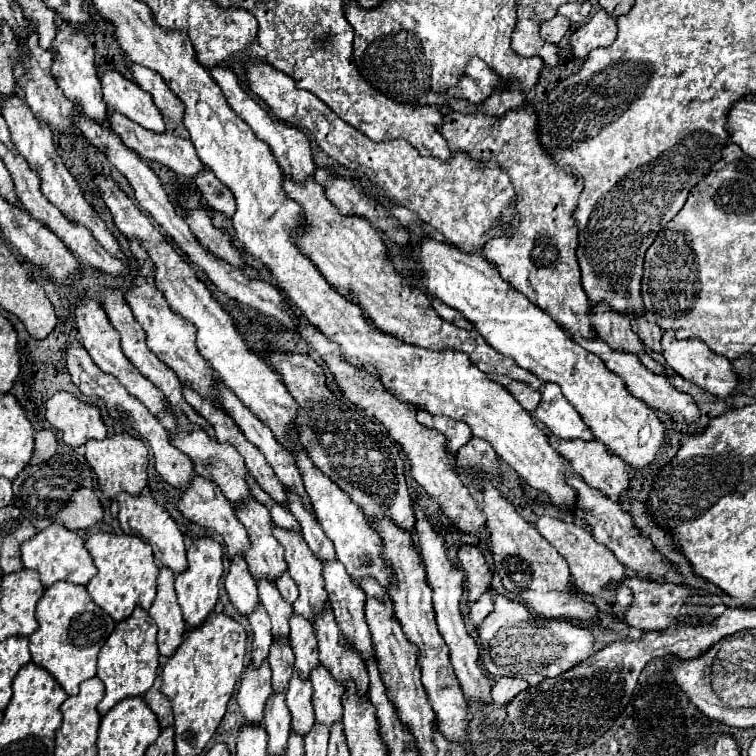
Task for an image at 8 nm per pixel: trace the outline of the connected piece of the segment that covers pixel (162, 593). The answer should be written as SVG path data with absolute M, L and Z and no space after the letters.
M160 568L158 572L158 594L148 610L152 620L158 626L158 648L164 658L174 656L182 644L186 624L182 624L182 614L174 596L174 574L170 568Z

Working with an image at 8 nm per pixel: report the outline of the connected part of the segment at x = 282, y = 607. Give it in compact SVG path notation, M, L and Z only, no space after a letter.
M268 578L258 580L258 598L260 598L262 606L266 608L270 620L272 620L272 634L276 638L286 638L290 632L288 618L292 614L292 606L284 602L276 584Z

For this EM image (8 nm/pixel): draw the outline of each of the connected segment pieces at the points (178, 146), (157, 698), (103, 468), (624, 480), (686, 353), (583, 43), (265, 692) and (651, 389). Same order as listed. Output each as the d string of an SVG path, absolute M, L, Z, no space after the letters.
M110 110L108 112L108 124L110 128L120 136L120 140L130 148L134 150L138 156L142 156L144 160L156 160L160 164L164 164L166 168L174 170L176 174L182 174L182 176L188 176L188 178L194 178L204 166L200 162L200 158L196 156L196 150L192 146L190 140L184 140L184 138L178 138L178 136L172 136L172 134L164 134L164 136L156 136L152 132L146 132L144 128L138 128L138 124L126 120L126 116L120 116L118 112Z
M150 688L144 696L144 702L154 710L154 714L156 714L156 718L158 718L158 724L160 724L160 728L164 730L164 728L168 728L168 726L172 726L172 706L170 706L170 700L160 692L160 690L156 690L156 688Z
M114 434L100 442L90 442L84 446L86 460L96 474L98 490L108 498L114 500L120 492L128 492L132 496L140 496L146 486L146 468L148 468L148 450L142 440L132 438L130 434Z
M546 432L546 436L548 436L550 446L556 448L558 454L568 460L568 464L572 466L572 472L582 476L586 480L586 484L590 484L592 488L596 488L600 492L606 492L608 496L620 496L622 492L626 492L628 480L630 480L628 472L626 472L626 464L618 456L614 456L610 450L606 452L606 446L602 442L598 442L598 440L590 440L590 442L586 442L586 440L560 440L550 432Z
M664 330L662 348L664 348L664 358L666 358L668 366L676 374L680 374L684 380L694 382L700 388L704 388L704 390L708 390L708 392L712 392L714 396L720 396L720 398L726 398L736 388L738 378L732 370L732 364L726 358L710 352L710 348L706 348L706 344L702 344L702 340L698 340L696 336L686 338L686 340L678 340L672 330Z
M598 10L586 24L572 32L570 44L572 54L584 60L594 48L610 46L616 40L616 20L606 12Z
M264 660L260 668L248 664L238 688L238 706L242 708L248 722L262 724L262 712L264 712L266 696L270 696L270 692L272 692L272 684L270 684L268 660Z
M572 336L572 340L574 342L578 342L584 350L588 350L588 352L592 352L592 354L596 354L604 364L606 364L606 368L610 370L610 372L614 372L616 376L620 376L622 378L622 382L626 384L626 388L628 388L628 392L632 392L632 396L638 396L644 404L648 404L648 406L652 406L652 408L658 408L658 410L662 410L662 412L666 412L672 420L678 420L678 422L688 422L688 424L692 424L692 422L696 422L698 418L700 418L700 410L698 410L698 406L694 404L694 400L692 400L692 396L688 396L688 394L684 394L684 392L680 392L680 390L676 390L664 376L658 376L658 374L652 374L640 360L638 360L638 356L636 354L632 354L632 352L620 352L620 350L612 350L604 340L600 340L600 338L582 338L582 336Z

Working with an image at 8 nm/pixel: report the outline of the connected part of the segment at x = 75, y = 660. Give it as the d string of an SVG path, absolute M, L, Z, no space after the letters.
M56 582L46 588L36 606L36 620L40 628L30 636L32 662L50 672L68 696L74 696L80 682L96 676L96 656L116 622L90 600L84 586L70 582Z

